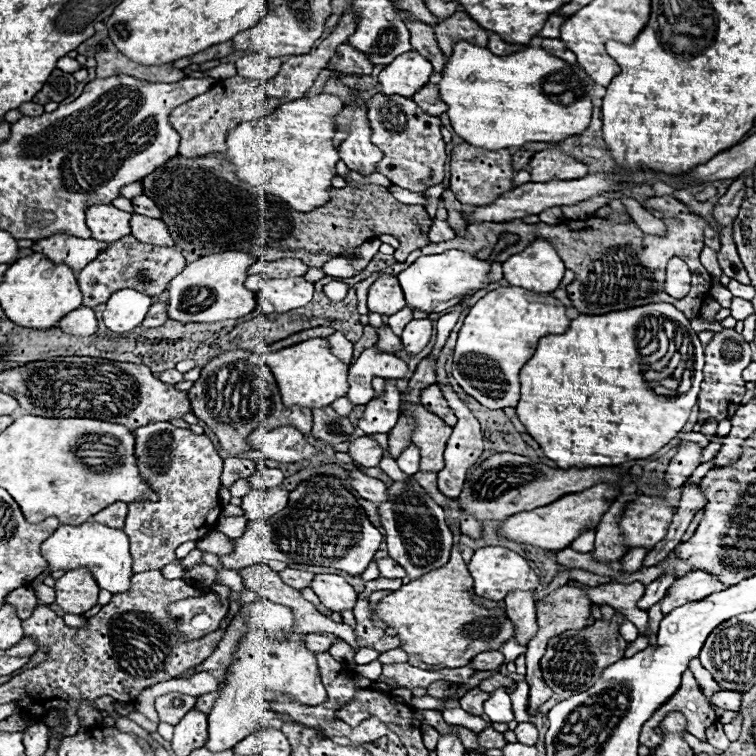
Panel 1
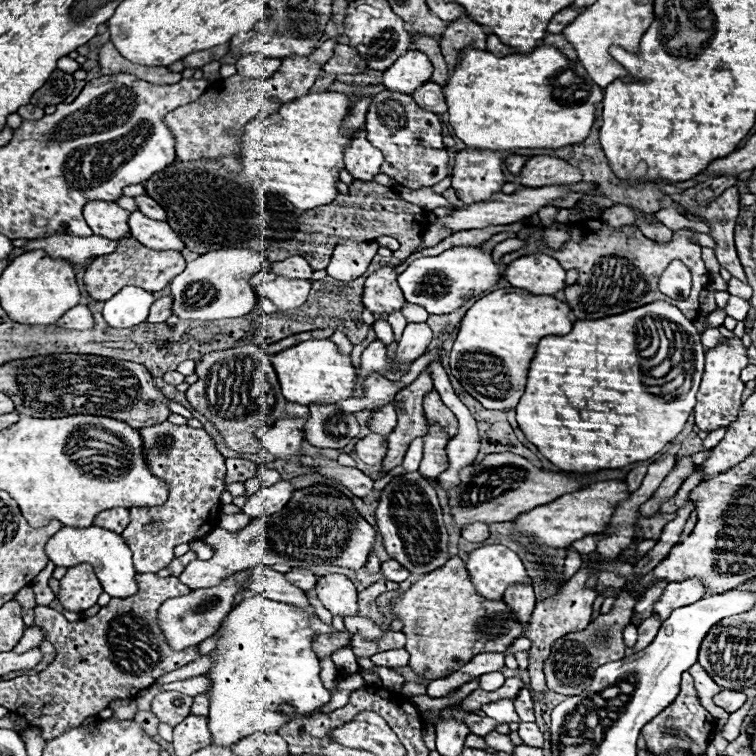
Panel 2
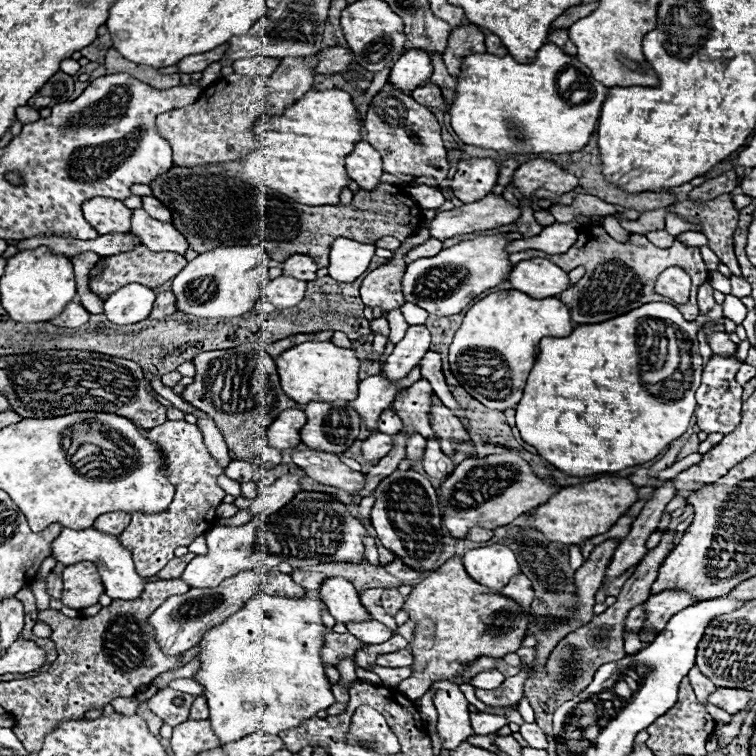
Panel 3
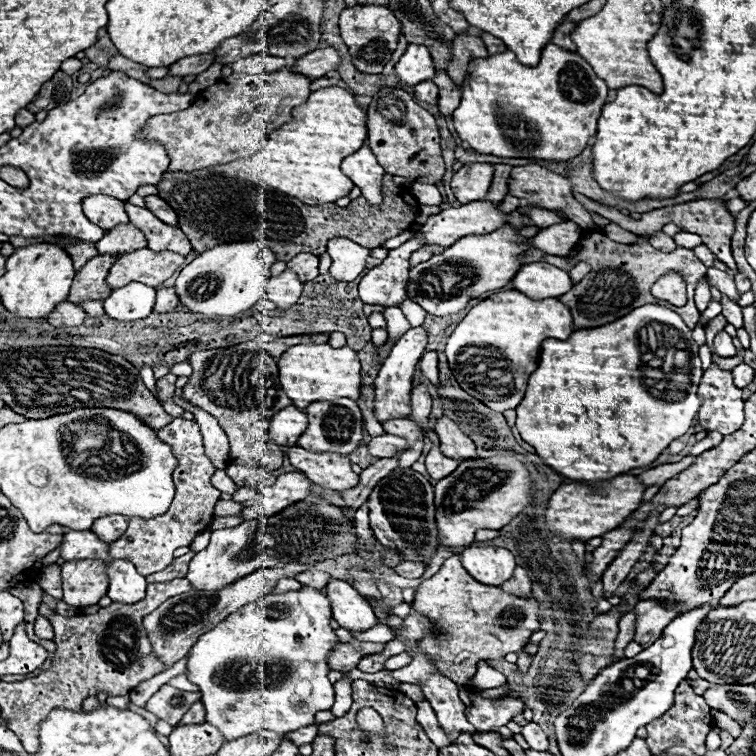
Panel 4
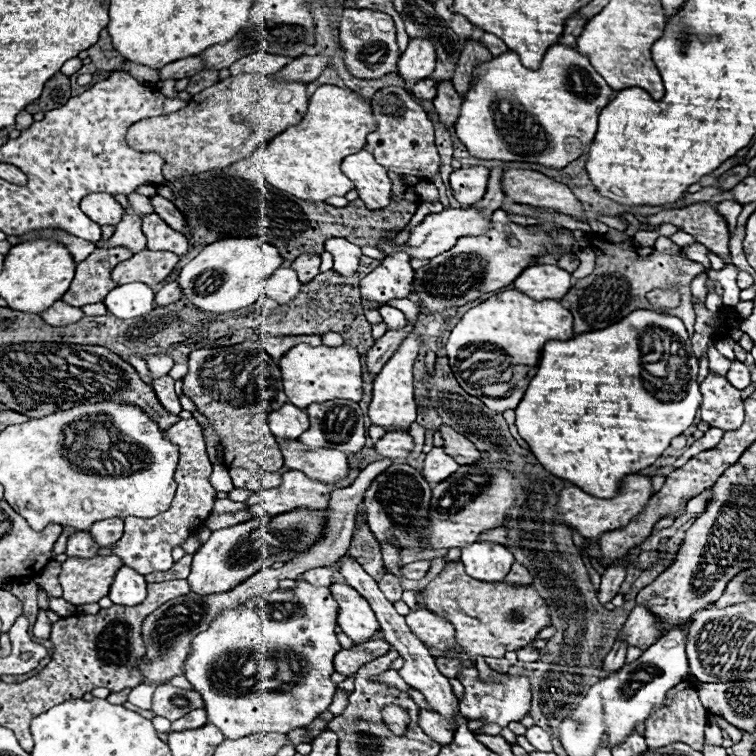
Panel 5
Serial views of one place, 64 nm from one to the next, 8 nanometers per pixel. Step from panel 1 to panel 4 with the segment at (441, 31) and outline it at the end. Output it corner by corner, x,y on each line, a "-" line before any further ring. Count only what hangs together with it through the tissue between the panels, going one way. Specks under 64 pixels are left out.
468,32
456,34
456,38
452,40
452,60
448,62
448,76
462,86
464,78
466,78
466,66
472,58
486,58
488,52
484,48
484,42
480,36
472,36

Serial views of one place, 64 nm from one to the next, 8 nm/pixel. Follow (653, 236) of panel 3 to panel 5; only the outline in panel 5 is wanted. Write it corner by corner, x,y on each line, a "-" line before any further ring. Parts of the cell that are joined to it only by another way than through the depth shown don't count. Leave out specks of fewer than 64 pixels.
662,236
662,238
658,238
656,242
654,242
654,248
658,250
658,252
666,252
666,254
676,254
678,250
680,250
680,246
676,246
670,238
666,238
666,236

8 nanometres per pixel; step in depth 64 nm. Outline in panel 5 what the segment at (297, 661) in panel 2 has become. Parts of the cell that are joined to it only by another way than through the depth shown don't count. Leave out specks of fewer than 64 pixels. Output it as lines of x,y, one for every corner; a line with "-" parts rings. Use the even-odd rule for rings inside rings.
300,578
292,590
276,590
240,604
238,608
220,612
210,628
194,638
192,654
184,662
184,676
194,690
202,694
208,722
218,726
226,738
234,740
256,732
286,734
294,728
308,726
318,718
318,714
326,712
336,692
336,686
330,680
330,674
334,672
332,660
340,650
334,630
336,612
338,604
328,588
316,588
-
262,602
280,602
290,604
292,608
286,618
270,620
264,612
260,612
-
254,654
264,654
270,658
284,654
286,658
296,658
300,664
296,682
288,684
288,690
260,690
246,696
230,696
232,690
228,688
226,662
236,662
242,656
244,660
252,660

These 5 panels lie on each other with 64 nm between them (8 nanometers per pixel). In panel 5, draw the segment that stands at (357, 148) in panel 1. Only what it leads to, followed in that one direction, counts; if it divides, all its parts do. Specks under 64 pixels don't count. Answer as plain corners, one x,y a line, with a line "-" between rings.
362,148
358,154
350,154
342,162
342,172
356,184
366,208
378,210
390,202
390,178
374,156

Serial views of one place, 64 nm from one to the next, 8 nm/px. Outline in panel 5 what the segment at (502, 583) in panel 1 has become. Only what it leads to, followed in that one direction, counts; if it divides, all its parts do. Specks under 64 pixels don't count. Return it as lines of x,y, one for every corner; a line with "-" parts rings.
474,542
462,548
466,574
482,582
502,582
514,564
514,556
500,544

